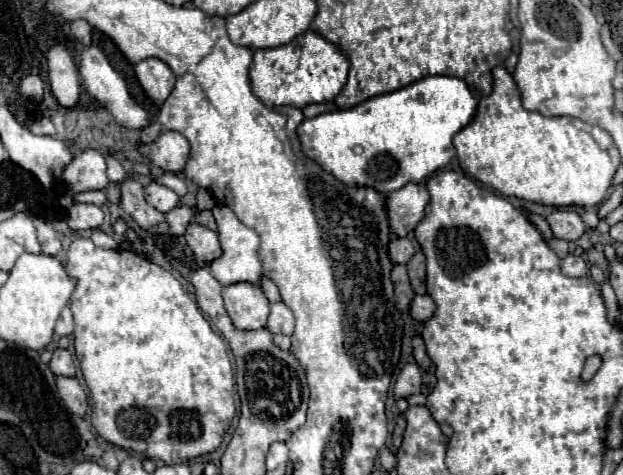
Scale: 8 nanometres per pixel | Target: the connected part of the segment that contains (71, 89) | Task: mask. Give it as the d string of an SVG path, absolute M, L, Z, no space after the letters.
M56 43L46 53L48 61L48 79L52 85L52 95L56 101L70 109L80 99L80 79L74 69L74 61L64 43Z

